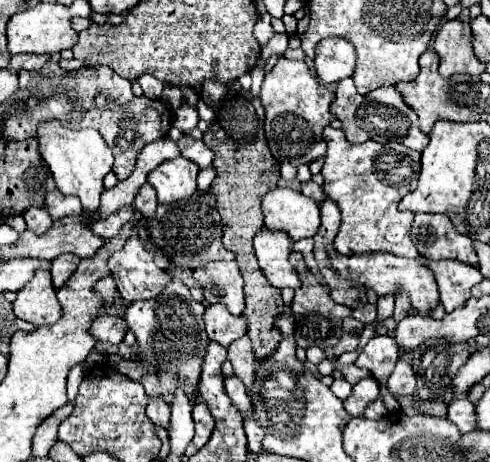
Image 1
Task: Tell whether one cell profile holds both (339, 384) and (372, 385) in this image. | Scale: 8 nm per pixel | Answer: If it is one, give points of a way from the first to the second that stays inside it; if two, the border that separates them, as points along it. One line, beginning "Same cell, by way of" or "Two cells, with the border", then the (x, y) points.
Two cells, with the border (343, 402), (350, 396), (353, 386)

